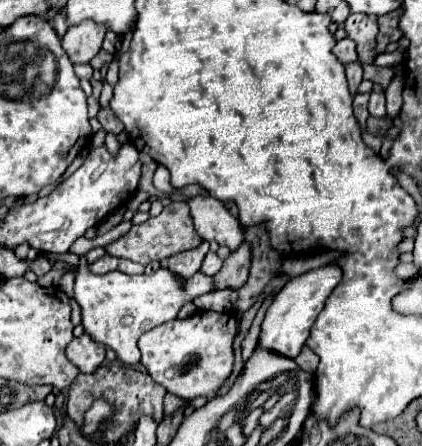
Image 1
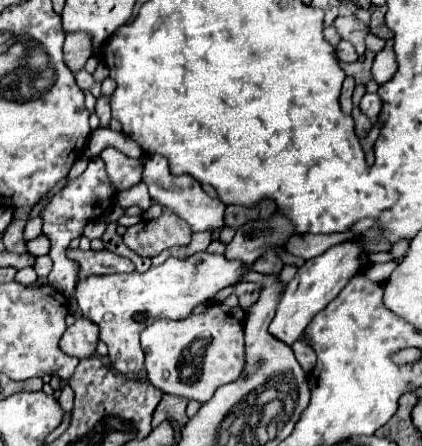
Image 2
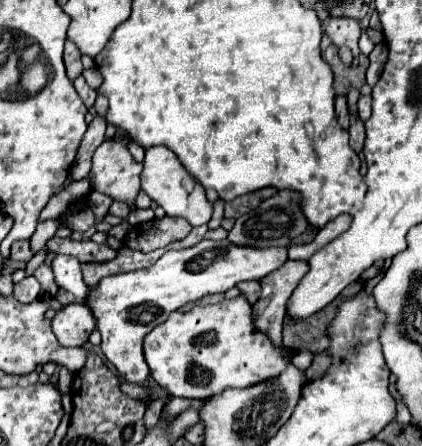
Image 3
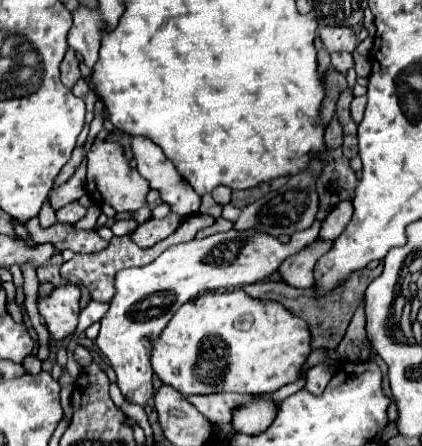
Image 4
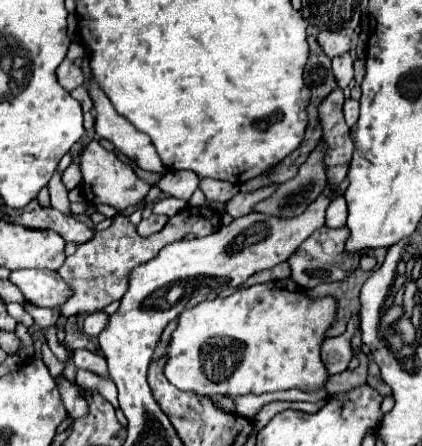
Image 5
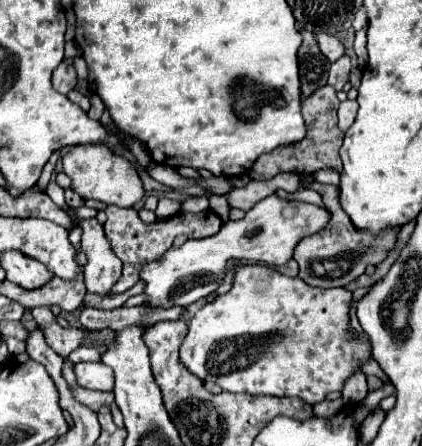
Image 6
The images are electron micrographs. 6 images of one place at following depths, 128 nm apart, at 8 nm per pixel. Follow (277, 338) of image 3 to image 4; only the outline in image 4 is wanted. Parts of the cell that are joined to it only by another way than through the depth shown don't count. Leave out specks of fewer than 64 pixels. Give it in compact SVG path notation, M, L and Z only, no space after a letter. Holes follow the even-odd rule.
M316 240L314 244L302 248L300 252L288 256L282 266L278 268L278 274L282 282L294 288L308 288L314 284L314 266L320 256L324 256L330 250L332 242Z

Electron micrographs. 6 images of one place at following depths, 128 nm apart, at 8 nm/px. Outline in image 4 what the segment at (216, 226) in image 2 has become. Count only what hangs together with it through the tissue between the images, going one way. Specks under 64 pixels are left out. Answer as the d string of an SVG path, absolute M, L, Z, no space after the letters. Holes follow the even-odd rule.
M132 136L132 152L138 160L138 172L148 180L152 190L160 192L162 202L166 202L174 214L182 218L198 214L200 196L178 174L176 166L164 156L162 148L148 138Z

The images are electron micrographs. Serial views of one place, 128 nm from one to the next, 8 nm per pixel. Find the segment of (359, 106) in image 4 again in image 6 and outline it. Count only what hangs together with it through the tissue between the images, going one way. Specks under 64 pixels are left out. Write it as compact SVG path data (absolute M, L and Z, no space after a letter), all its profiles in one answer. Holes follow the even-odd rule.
M344 100L338 108L338 126L342 132L346 132L354 120L356 120L356 112L358 112L358 102L356 100Z

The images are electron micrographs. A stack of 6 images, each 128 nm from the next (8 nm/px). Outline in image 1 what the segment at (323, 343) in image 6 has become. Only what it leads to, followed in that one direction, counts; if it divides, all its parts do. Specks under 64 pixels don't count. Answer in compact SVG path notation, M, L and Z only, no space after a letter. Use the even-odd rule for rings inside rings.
M196 312L184 320L166 322L140 336L142 366L170 394L182 400L206 396L212 400L218 388L230 378L234 368L232 342L238 332L238 316L234 312Z

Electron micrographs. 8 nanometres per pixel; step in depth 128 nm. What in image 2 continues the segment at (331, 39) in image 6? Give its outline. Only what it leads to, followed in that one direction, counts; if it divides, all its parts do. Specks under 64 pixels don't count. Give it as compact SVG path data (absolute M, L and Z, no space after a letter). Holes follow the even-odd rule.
M352 14L338 16L336 22L334 22L334 26L336 26L338 34L342 36L342 40L352 42L354 48L356 48L356 52L362 56L364 50L366 50L366 36L368 36L370 28L362 20L358 20L356 16L352 16Z

